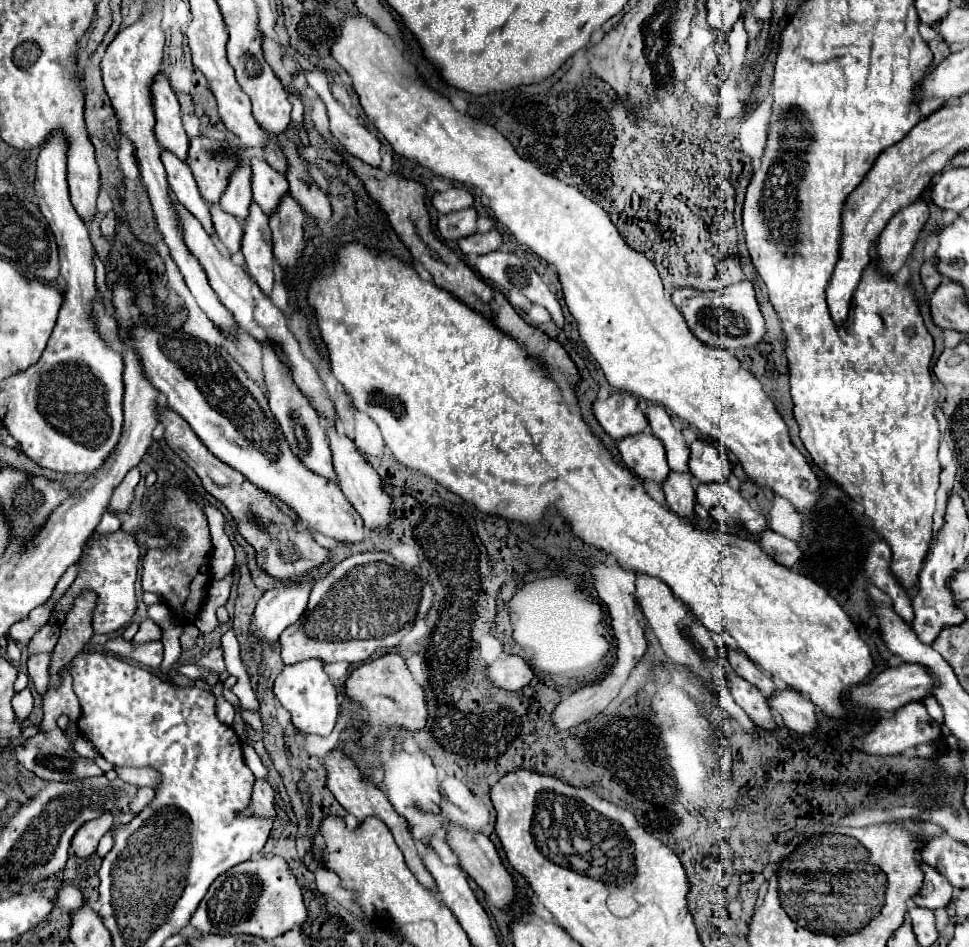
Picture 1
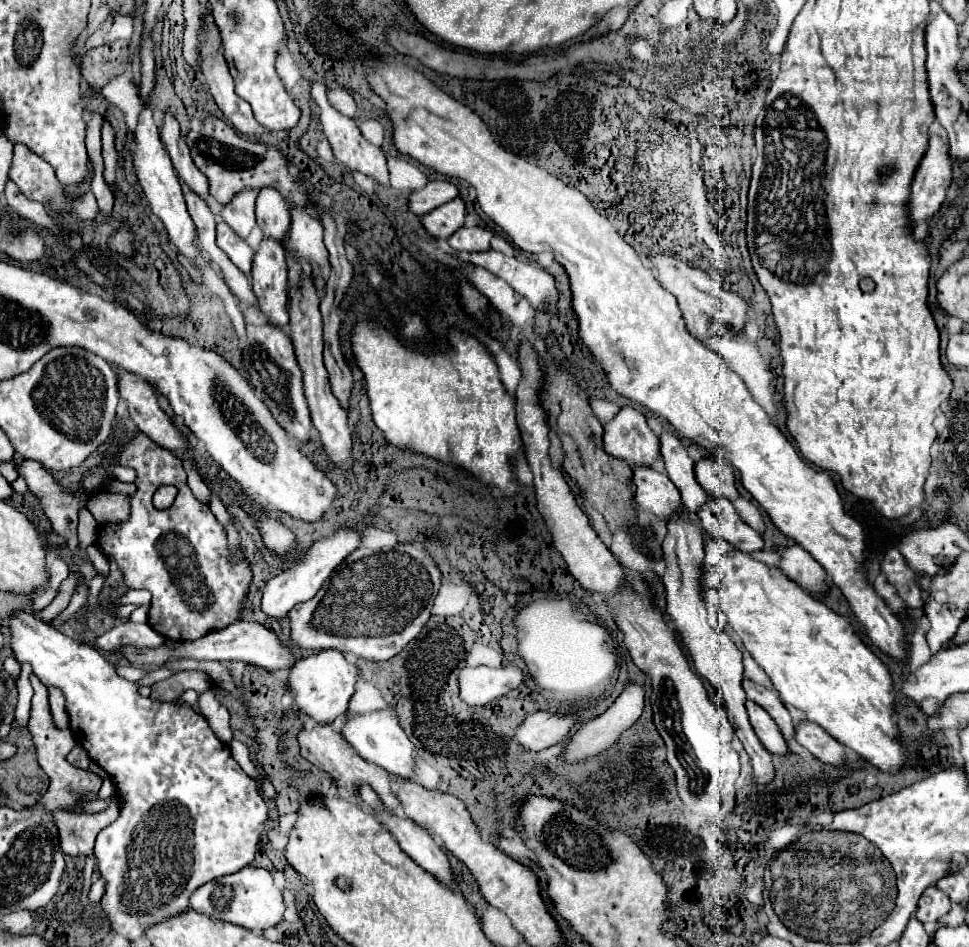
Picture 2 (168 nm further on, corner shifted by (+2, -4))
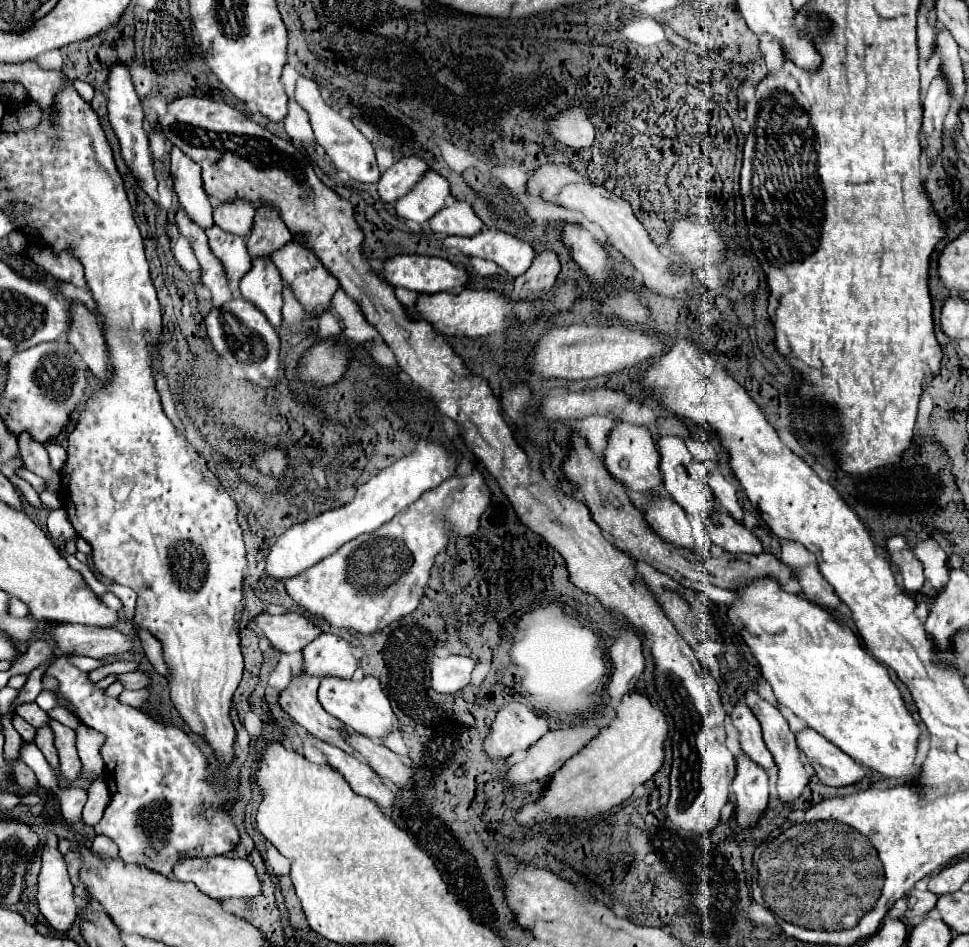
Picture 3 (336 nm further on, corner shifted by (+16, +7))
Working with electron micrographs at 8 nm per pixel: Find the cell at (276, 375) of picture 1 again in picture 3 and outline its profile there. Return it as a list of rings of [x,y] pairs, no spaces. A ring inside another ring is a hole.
[[[234,299],[228,305],[222,305],[218,309],[212,309],[208,317],[204,319],[208,337],[216,351],[220,351],[226,357],[236,357],[236,361],[242,365],[244,377],[258,385],[258,387],[274,387],[280,377],[280,337],[276,329],[270,325],[270,321],[260,313],[252,303],[244,299]]]

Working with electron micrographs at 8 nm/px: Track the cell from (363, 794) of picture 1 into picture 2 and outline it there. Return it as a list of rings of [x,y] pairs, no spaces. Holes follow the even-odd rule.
[[[314,724],[310,730],[302,728],[298,732],[298,742],[300,742],[300,748],[302,748],[302,756],[306,760],[310,760],[312,764],[322,766],[334,778],[334,782],[338,786],[346,786],[346,788],[356,792],[360,784],[368,782],[380,794],[386,808],[392,810],[392,808],[400,806],[398,798],[392,794],[388,772],[382,772],[382,768],[378,768],[376,764],[370,764],[368,760],[362,760],[362,756],[358,756],[358,752],[354,752],[354,748],[332,728],[332,724]]]

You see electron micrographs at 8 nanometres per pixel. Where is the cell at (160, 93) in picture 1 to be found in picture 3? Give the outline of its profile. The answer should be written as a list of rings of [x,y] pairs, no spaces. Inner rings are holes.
[[[172,147],[172,179],[180,205],[200,227],[212,225],[212,207],[202,189],[200,165],[186,157],[180,149]]]

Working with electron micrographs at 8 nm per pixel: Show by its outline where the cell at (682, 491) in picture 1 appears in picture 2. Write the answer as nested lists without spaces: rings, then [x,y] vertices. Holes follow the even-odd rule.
[[[690,514],[668,522],[668,534],[662,542],[662,550],[664,550],[664,562],[666,562],[666,574],[662,578],[666,586],[666,614],[670,616],[686,648],[690,650],[698,674],[708,678],[722,692],[726,700],[728,718],[736,730],[736,736],[744,744],[746,754],[750,756],[754,784],[768,786],[774,780],[776,770],[774,770],[772,754],[766,752],[766,748],[754,734],[746,708],[744,708],[746,692],[742,688],[742,652],[734,646],[734,642],[728,636],[722,636],[718,630],[714,630],[708,624],[708,608],[706,608],[702,588],[700,588],[702,574],[704,574],[704,538],[698,530],[698,524],[690,518]]]

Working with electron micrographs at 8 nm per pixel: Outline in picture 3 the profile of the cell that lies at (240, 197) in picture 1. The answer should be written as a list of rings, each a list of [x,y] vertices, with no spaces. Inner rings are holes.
[[[234,197],[214,209],[214,223],[224,231],[242,237],[250,233],[252,217],[254,217],[254,207],[240,197]]]

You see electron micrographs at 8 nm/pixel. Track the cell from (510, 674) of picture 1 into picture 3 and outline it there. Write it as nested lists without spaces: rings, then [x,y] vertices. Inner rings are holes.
[[[462,655],[432,659],[432,689],[438,693],[458,693],[470,685],[474,661]]]

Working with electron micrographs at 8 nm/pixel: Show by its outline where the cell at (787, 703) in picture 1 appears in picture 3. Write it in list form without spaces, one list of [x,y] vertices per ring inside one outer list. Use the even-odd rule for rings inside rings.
[[[806,727],[796,733],[798,747],[806,753],[808,763],[814,767],[818,779],[830,787],[848,787],[866,777],[862,765],[840,751],[832,741],[818,731]]]

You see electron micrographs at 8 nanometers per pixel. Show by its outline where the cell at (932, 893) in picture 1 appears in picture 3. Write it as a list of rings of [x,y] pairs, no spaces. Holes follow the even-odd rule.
[[[912,889],[908,895],[906,895],[906,901],[908,901],[908,909],[906,909],[906,917],[918,917],[918,915],[926,915],[938,901],[938,895],[930,893],[928,889],[926,891],[916,891]]]

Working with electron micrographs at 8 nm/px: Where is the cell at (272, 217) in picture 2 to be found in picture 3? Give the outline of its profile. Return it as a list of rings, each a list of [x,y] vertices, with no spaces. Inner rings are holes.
[[[262,203],[256,209],[252,231],[248,235],[248,243],[246,243],[248,253],[252,257],[270,255],[290,239],[292,239],[292,233],[286,229],[284,221],[280,219],[280,213],[276,213],[276,209]]]

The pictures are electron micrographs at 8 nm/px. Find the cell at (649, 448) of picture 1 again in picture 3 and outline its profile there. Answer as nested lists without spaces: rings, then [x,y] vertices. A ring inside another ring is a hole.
[[[652,493],[646,497],[646,509],[644,519],[648,525],[666,541],[678,545],[678,547],[694,547],[692,527],[684,513],[684,509],[660,493]]]

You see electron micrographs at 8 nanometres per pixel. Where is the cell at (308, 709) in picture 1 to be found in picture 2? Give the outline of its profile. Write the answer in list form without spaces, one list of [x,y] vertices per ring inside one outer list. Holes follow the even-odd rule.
[[[322,650],[320,654],[302,658],[290,670],[288,688],[294,692],[296,708],[308,712],[316,722],[332,722],[348,710],[348,702],[354,694],[354,684],[358,680],[358,668],[350,664],[342,652]]]

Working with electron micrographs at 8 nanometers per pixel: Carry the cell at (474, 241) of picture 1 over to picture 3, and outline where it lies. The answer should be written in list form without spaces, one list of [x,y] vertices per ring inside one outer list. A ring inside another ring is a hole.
[[[454,201],[450,207],[444,207],[436,219],[430,219],[430,229],[442,235],[464,235],[472,237],[478,235],[484,223],[476,217],[472,207],[462,201]]]

